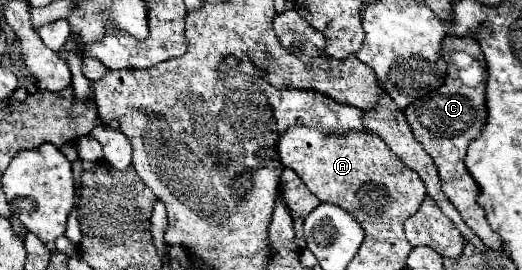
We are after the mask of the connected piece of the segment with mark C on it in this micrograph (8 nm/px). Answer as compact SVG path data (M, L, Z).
M446 37L442 43L442 57L448 63L448 75L444 85L422 97L412 101L404 109L404 117L416 137L416 141L422 145L422 149L434 159L438 175L440 175L440 185L448 201L458 209L462 215L462 221L482 239L486 247L498 247L502 249L500 235L492 231L484 209L478 205L478 185L474 179L470 179L470 173L466 171L464 165L464 155L470 139L476 139L480 135L480 127L484 127L486 119L486 61L472 37Z

